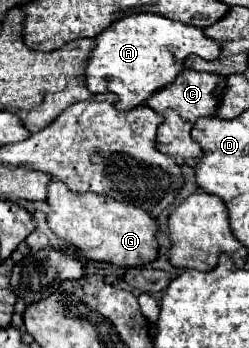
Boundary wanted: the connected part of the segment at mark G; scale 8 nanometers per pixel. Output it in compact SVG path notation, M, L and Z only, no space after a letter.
M59 181L49 183L47 205L49 229L67 249L77 251L85 259L105 261L119 267L139 267L157 257L155 219L139 207L119 203L111 197L99 197L95 193L73 193Z

